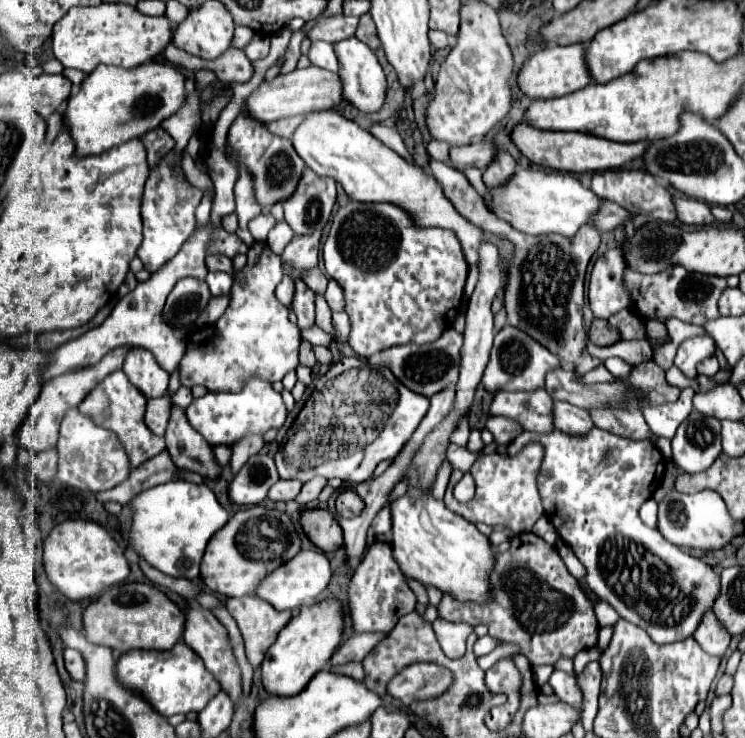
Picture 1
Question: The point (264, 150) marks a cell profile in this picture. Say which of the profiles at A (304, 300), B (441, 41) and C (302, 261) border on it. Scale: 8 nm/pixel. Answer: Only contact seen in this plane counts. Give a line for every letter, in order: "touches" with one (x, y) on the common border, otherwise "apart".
A: apart
B: apart
C: apart

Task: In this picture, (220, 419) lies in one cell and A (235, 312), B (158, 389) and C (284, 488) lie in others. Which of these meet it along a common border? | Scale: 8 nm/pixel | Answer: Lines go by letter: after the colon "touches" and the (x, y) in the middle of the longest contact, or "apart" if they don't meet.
A: touches (244, 386)
B: apart
C: apart

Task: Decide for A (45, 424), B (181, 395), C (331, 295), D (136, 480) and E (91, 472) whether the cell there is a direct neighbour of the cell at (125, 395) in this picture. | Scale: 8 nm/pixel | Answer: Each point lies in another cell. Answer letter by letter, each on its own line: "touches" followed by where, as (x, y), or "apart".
A: touches (98, 384)
B: apart
C: apart
D: touches (148, 459)
E: touches (110, 432)

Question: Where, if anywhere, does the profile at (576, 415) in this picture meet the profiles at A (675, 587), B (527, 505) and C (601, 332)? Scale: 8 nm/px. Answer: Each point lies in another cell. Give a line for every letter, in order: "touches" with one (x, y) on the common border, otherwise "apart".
A: touches (572, 435)
B: apart
C: apart

